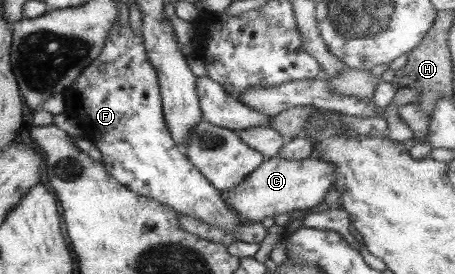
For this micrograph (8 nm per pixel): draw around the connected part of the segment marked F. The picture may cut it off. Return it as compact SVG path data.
M119 20L114 21L114 27L108 31L102 51L70 83L70 90L66 92L65 101L66 107L63 113L70 119L74 119L78 127L88 133L88 140L101 151L101 161L107 173L118 183L130 189L130 192L153 198L154 201L170 207L177 215L204 221L214 230L231 234L237 241L260 244L266 238L267 229L262 222L239 220L239 215L227 205L223 193L214 188L214 185L211 185L210 181L207 181L206 177L194 168L183 148L176 145L164 121L158 73L148 61L143 36L134 33L134 29L130 27L130 21L126 25L121 25Z

